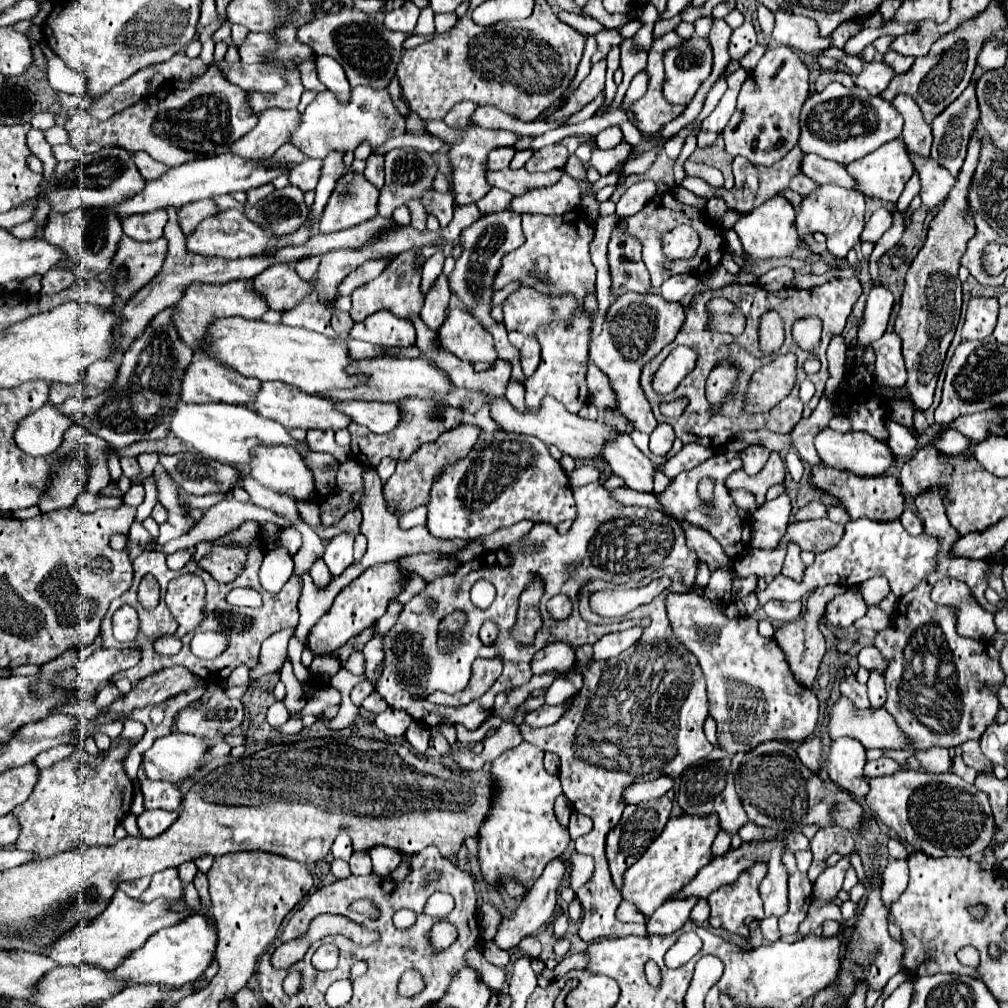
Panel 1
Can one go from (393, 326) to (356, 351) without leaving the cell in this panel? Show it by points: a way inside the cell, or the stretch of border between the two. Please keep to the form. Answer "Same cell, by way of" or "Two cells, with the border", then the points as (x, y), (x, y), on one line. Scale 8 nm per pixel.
Two cells, with the border (348, 336), (351, 336), (353, 339), (356, 340), (361, 340), (367, 343), (372, 343), (376, 346), (381, 346), (382, 348), (386, 348)

